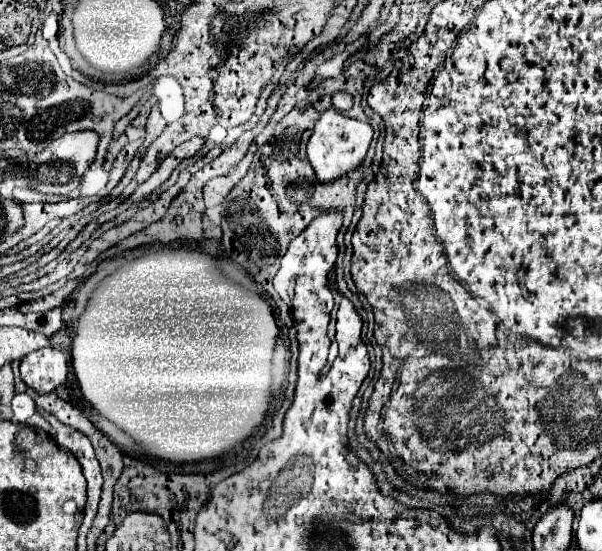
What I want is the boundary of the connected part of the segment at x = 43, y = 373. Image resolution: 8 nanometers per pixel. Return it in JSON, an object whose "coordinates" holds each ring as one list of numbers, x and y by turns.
{"coordinates":[[54,347,38,349,20,361,20,373,24,383,36,393,50,393,66,381,68,355]]}

